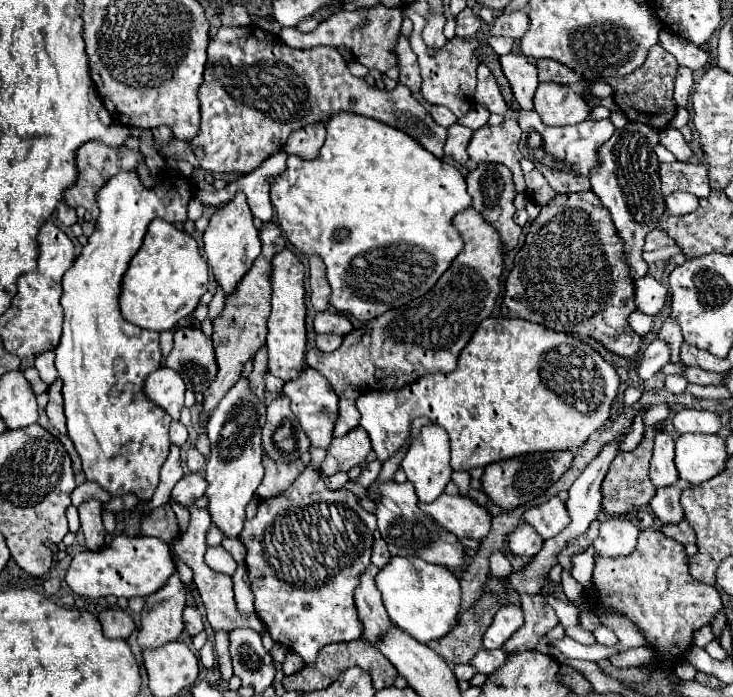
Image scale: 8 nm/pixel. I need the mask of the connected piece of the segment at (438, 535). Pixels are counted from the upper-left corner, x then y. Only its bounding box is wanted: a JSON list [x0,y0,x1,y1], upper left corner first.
[368,481,464,569]

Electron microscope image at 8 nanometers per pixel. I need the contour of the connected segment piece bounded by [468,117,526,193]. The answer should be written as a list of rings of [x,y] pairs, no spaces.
[[[508,117],[500,125],[484,125],[474,131],[468,143],[468,155],[474,163],[500,163],[512,171],[512,179],[518,193],[524,193],[524,173],[520,169],[522,153],[518,149],[520,127]]]

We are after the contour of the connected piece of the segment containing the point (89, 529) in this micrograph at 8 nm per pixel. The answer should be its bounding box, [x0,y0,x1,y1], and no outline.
[78,499,104,549]

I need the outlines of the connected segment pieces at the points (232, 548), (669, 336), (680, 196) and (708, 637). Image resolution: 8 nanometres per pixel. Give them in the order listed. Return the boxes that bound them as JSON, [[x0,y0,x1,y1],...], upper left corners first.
[[222,539,246,563],[658,319,682,365],[666,191,698,215],[694,625,712,647]]

